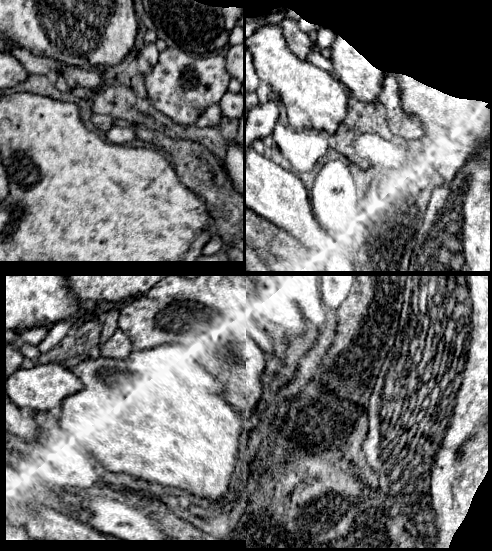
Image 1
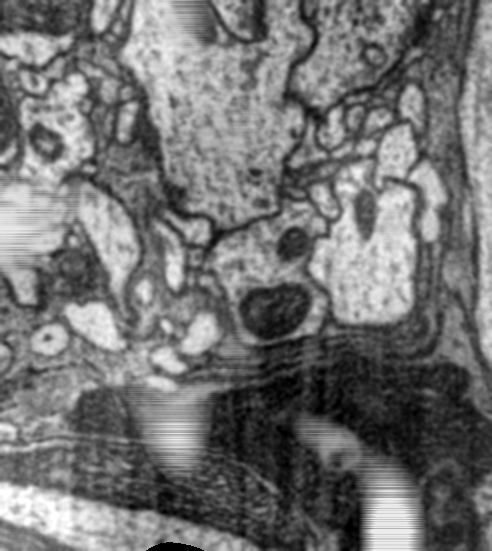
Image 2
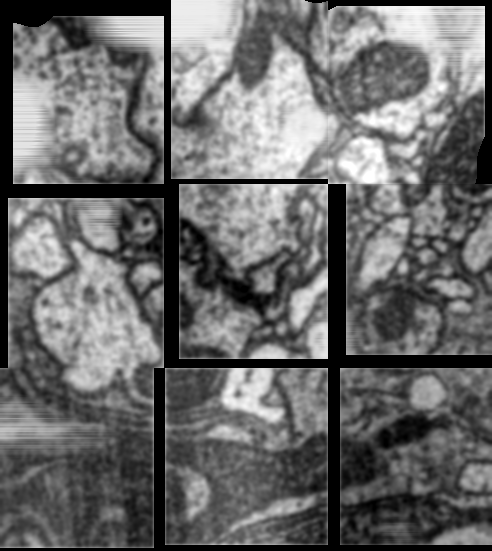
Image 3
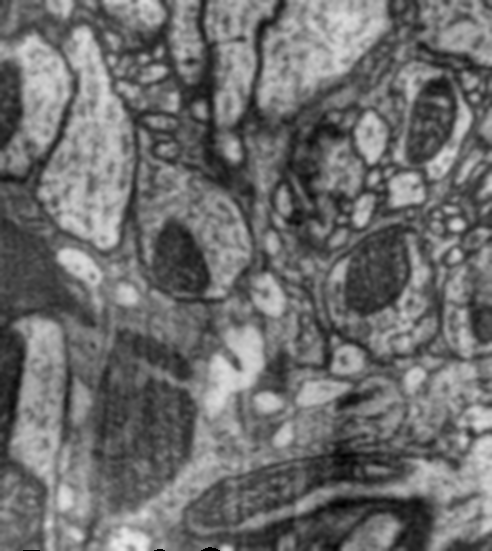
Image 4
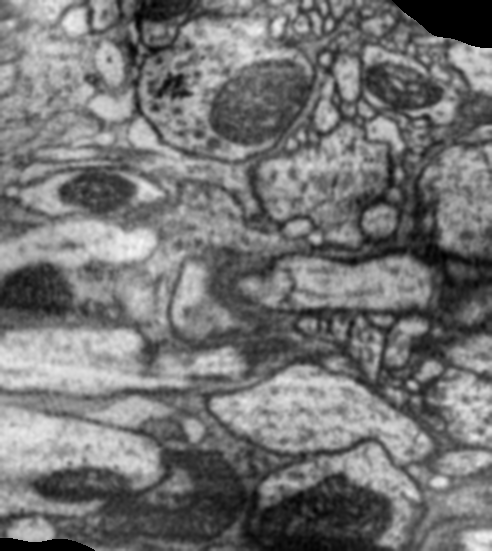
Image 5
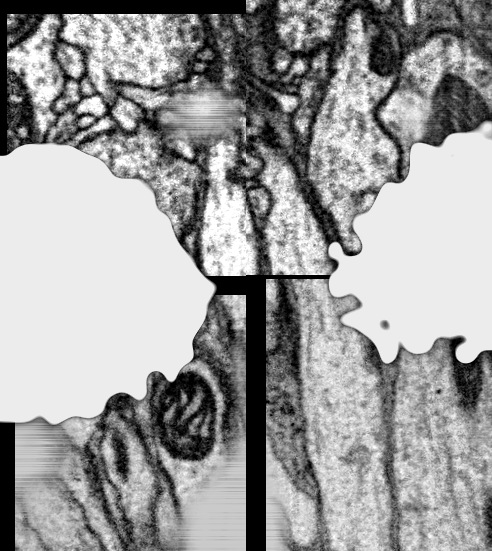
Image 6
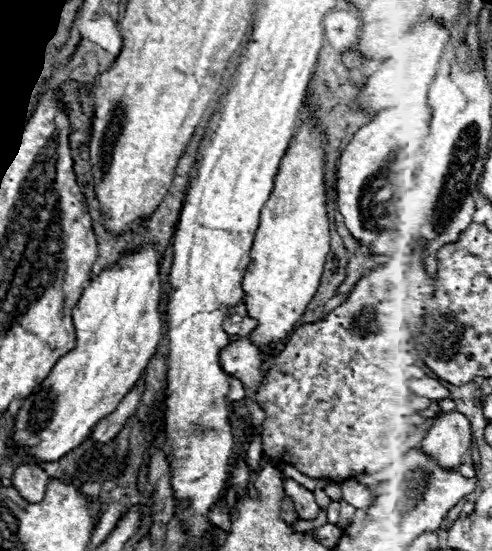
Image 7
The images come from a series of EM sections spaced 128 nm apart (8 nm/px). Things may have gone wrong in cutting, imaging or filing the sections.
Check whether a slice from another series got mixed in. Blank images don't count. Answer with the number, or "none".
none

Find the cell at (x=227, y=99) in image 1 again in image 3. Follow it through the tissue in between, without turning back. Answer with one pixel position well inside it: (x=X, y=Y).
(x=424, y=257)

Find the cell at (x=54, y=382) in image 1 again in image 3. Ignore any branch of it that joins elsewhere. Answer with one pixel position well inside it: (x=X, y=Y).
(x=38, y=250)

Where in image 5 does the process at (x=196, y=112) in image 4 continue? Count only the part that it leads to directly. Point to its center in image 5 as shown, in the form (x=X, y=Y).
(x=383, y=322)

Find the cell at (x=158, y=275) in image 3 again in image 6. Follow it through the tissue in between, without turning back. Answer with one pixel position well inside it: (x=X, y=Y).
(x=260, y=197)

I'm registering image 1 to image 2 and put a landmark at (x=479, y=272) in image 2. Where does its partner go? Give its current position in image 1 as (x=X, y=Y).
(x=99, y=521)

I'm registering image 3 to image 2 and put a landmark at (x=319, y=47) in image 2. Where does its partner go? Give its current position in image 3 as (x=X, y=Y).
(x=125, y=142)

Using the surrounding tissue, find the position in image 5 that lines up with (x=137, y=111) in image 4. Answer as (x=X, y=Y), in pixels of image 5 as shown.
(x=346, y=373)

